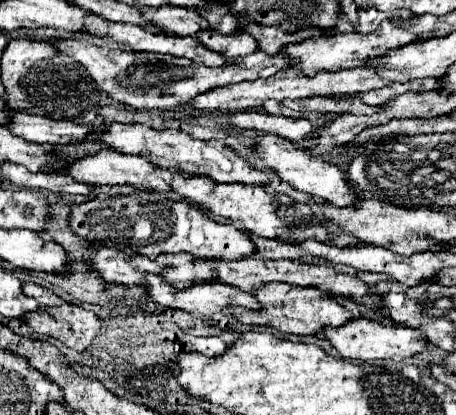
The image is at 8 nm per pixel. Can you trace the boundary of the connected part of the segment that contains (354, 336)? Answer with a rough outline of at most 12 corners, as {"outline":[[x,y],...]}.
{"outline":[[351,320],[325,328],[351,360],[401,362],[427,348],[417,328]]}

